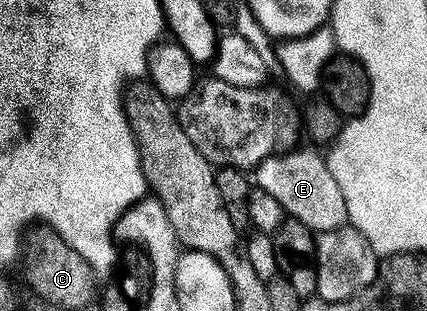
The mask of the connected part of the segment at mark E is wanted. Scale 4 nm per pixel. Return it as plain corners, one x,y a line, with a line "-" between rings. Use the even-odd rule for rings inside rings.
305,147
268,157
253,169
252,180
257,188
276,197
289,219
304,222
315,234
331,232
347,223
344,194
336,178
332,178
332,170
328,170
325,155
313,147

